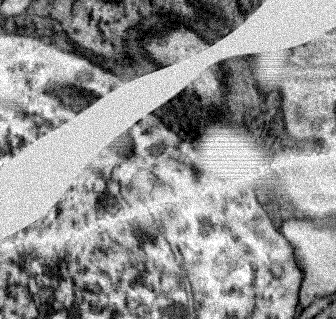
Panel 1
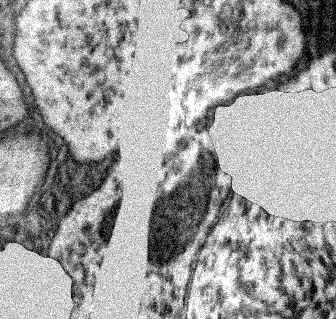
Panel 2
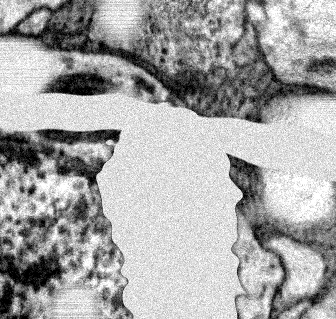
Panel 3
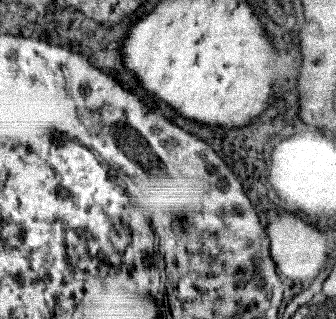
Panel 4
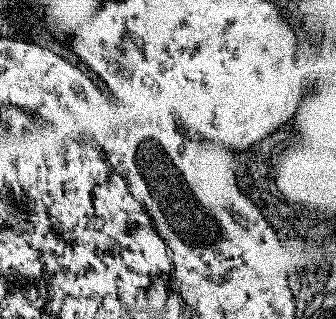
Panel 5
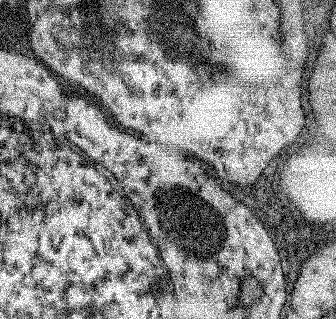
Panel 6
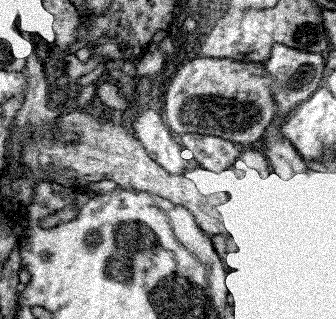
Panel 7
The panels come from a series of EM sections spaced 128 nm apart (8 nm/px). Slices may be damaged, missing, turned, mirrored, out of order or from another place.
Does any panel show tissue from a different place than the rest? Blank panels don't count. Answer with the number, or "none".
7

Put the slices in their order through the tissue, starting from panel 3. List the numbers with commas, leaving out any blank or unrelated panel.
3, 1, 4, 5, 2, 6

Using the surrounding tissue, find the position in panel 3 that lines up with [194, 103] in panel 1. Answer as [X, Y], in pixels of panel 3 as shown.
[190, 63]

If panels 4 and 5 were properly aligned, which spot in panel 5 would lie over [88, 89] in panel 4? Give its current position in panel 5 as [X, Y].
[83, 91]

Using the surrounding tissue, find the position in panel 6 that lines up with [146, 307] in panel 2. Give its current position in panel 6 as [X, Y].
[226, 297]

